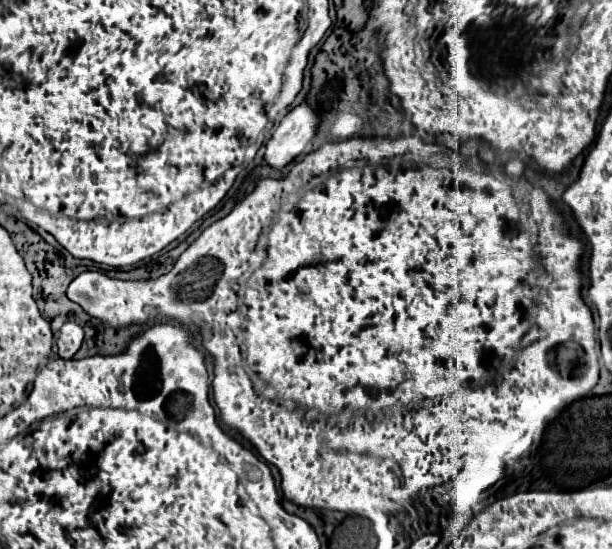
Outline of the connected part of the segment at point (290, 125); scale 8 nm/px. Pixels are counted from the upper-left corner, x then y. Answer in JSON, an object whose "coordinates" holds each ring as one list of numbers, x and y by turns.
{"coordinates":[[299,104,297,108,293,108,281,120,271,140,267,142,267,150,263,156,265,164,275,170,281,170,289,162,293,162,303,152,307,142,315,136,319,122,321,120,317,112,309,104]]}

